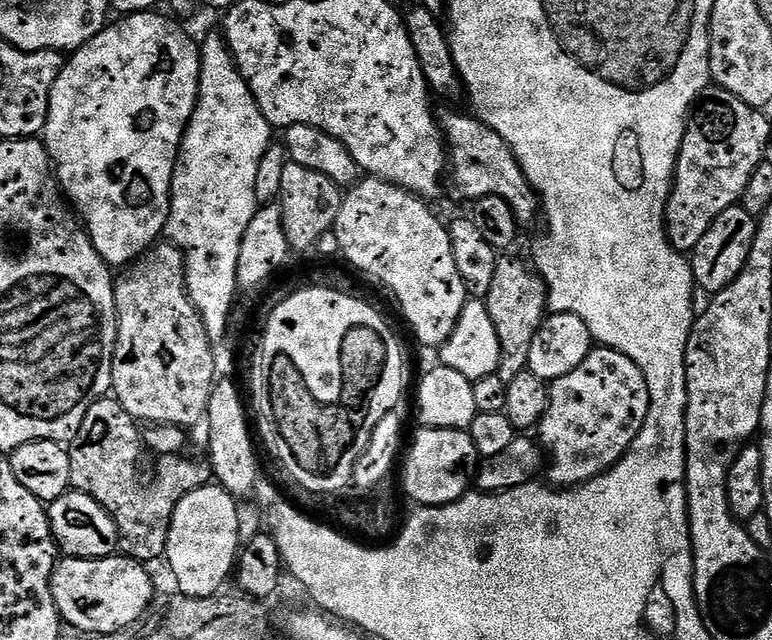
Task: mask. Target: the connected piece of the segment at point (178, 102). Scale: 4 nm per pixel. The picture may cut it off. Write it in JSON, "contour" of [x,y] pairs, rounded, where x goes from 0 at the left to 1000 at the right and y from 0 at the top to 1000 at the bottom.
{"contour":[[[211,17],[172,19],[155,28],[155,33],[141,36],[117,66],[98,77],[87,89],[83,106],[67,136],[62,189],[54,208],[62,244],[67,248],[67,261],[73,280],[92,323],[101,333],[108,352],[114,358],[122,391],[141,416],[165,416],[185,400],[198,381],[214,367],[218,353],[218,336],[223,327],[223,273],[228,264],[228,247],[233,242],[233,225],[238,219],[238,206],[244,200],[246,184],[254,170],[254,155],[259,145],[259,83],[260,77],[232,44],[229,33]]]}

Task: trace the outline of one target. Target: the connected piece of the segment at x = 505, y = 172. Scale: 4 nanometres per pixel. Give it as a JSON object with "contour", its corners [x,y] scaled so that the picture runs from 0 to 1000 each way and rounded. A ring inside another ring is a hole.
{"contour":[[[580,175],[576,181],[569,183],[583,252],[583,281],[585,275],[585,288],[591,292],[592,303],[602,306],[602,314],[606,316],[623,313],[631,306],[644,306],[658,317],[661,328],[666,328],[670,352],[679,353],[679,350],[692,348],[694,338],[697,344],[697,333],[702,325],[699,309],[696,300],[689,295],[689,286],[681,278],[681,272],[668,252],[668,244],[661,234],[661,228],[640,202],[630,197],[623,188],[618,188],[615,180],[605,180],[600,181],[596,175]]]}

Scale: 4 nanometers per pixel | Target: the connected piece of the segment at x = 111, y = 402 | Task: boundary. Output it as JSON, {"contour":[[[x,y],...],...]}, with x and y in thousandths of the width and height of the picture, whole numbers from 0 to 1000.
{"contour":[[[149,622],[124,625],[122,634],[117,634],[101,678],[91,689],[88,700],[93,763],[122,778],[122,784],[127,784],[127,791],[132,791],[137,803],[148,809],[155,836],[154,861],[167,869],[170,875],[183,878],[202,875],[206,869],[209,873],[216,864],[220,816],[225,809],[231,784],[236,784],[241,772],[266,761],[276,748],[275,733],[268,723],[258,725],[254,719],[242,719],[242,711],[229,709],[211,714],[212,731],[205,733],[202,745],[190,756],[181,745],[181,711],[188,711],[188,706],[189,695],[184,686],[183,664],[172,656],[168,645]]]}

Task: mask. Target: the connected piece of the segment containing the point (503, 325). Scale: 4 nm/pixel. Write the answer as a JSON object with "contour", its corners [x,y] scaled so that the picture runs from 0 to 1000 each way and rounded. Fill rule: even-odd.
{"contour":[[[653,397],[644,405],[640,422],[640,441],[635,441],[635,453],[630,464],[635,503],[640,503],[640,516],[645,516],[648,536],[648,580],[652,594],[671,591],[683,577],[687,555],[687,538],[692,522],[702,509],[710,480],[710,450],[698,425],[684,419],[674,406]]]}

